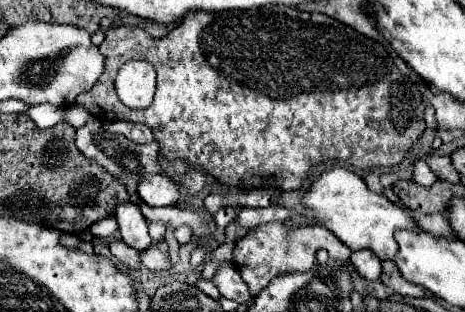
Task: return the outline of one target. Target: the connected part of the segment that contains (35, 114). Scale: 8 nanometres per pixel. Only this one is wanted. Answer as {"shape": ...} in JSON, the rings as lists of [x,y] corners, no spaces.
{"shape":[[[35,105],[27,111],[27,115],[41,127],[41,129],[49,129],[55,127],[57,123],[65,121],[65,113],[61,107],[57,105]]]}

